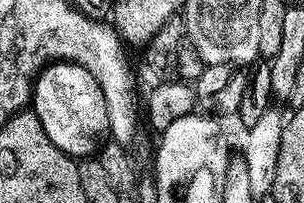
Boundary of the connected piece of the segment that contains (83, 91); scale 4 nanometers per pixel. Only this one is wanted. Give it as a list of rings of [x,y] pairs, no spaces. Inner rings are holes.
[[[54,62],[45,65],[36,75],[32,87],[31,109],[36,111],[46,136],[72,158],[83,160],[101,149],[109,133],[106,96],[98,88],[98,80],[73,62]],[[105,134],[105,135],[104,135]]]

